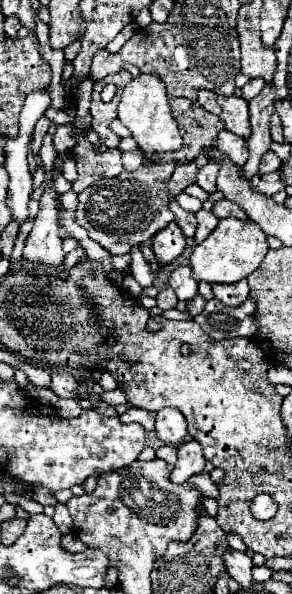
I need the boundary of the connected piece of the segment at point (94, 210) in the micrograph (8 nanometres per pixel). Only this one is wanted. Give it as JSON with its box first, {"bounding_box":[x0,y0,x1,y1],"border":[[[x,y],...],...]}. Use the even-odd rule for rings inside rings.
{"bounding_box":[76,160,178,256],"border":[[[146,160],[134,172],[120,172],[114,178],[94,182],[78,194],[76,222],[88,230],[88,236],[112,256],[128,254],[132,246],[148,242],[158,230],[174,220],[168,208],[168,180],[178,162]]]}

